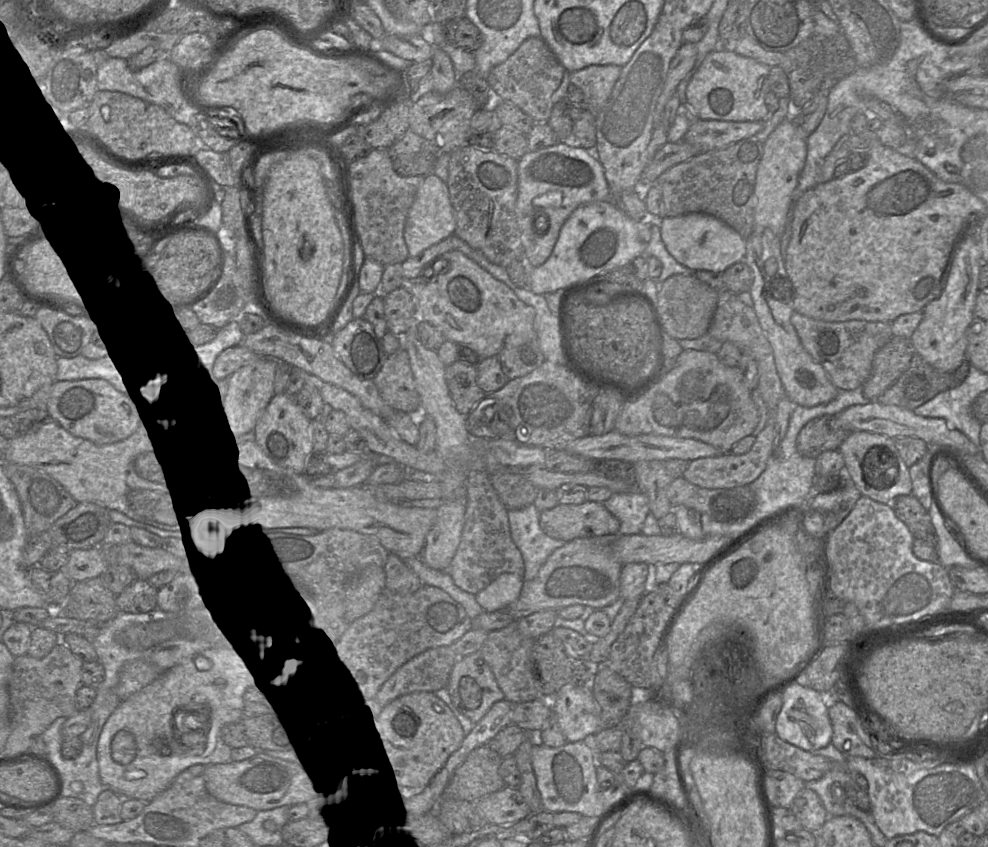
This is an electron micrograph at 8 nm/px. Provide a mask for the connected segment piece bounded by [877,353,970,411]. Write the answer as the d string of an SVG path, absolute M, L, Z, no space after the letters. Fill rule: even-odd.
M914 353L908 369L877 401L913 411L937 394L959 386L967 377L969 367L970 363L965 360L954 372L940 372Z

